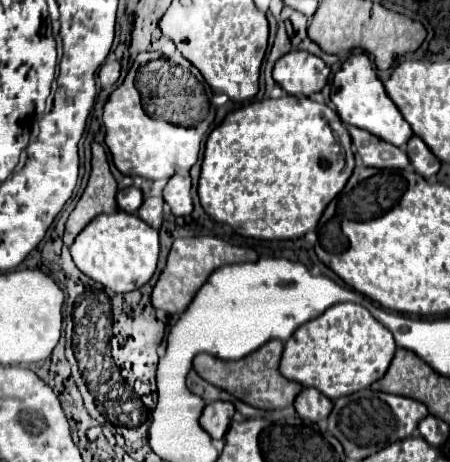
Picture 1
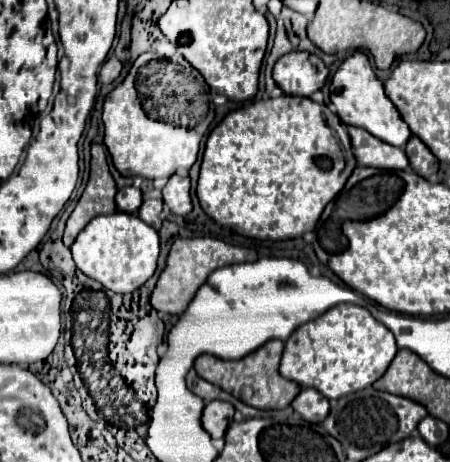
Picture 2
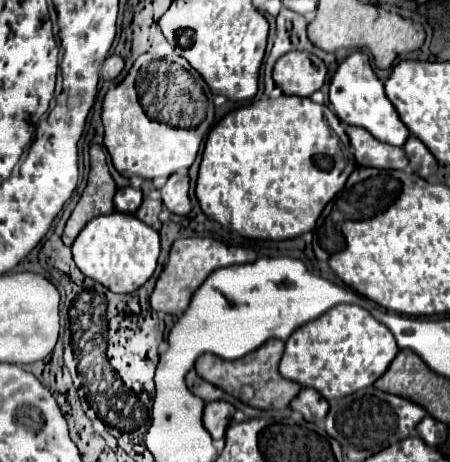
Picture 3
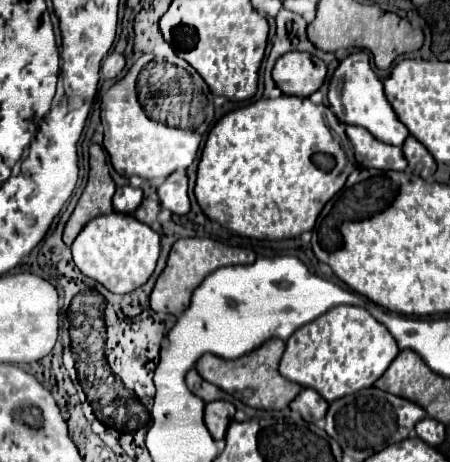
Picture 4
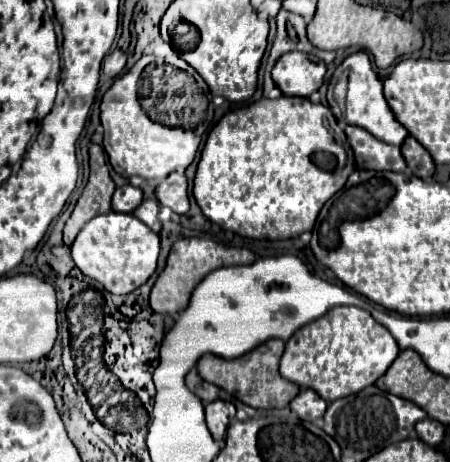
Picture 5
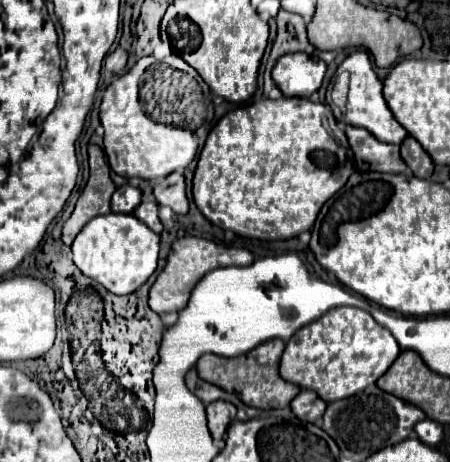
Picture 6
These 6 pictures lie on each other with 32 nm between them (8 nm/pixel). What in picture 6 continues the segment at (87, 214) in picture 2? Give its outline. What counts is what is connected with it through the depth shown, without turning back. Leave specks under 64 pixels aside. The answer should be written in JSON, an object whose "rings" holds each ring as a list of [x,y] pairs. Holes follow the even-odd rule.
{"rings":[[[90,144],[88,156],[90,156],[90,178],[76,202],[72,216],[66,220],[62,228],[62,242],[66,246],[72,244],[72,240],[78,236],[78,232],[84,228],[88,220],[110,212],[110,198],[112,192],[116,190],[110,178],[110,166],[106,162],[104,150],[96,144]]]}

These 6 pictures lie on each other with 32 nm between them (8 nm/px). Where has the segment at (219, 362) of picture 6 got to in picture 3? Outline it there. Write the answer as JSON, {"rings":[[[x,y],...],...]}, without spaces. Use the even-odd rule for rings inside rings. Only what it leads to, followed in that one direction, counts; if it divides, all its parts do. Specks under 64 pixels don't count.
{"rings":[[[268,340],[266,344],[262,344],[258,350],[238,358],[238,360],[222,360],[214,354],[204,354],[196,360],[196,372],[208,380],[210,384],[222,388],[224,392],[232,394],[234,398],[240,398],[242,402],[246,402],[248,406],[252,408],[260,408],[260,410],[282,410],[286,408],[300,392],[300,384],[296,382],[290,382],[290,380],[284,380],[278,372],[278,362],[282,358],[282,352],[284,352],[284,342],[282,340]],[[250,386],[252,388],[252,398],[244,398],[242,396],[242,390]]]}

